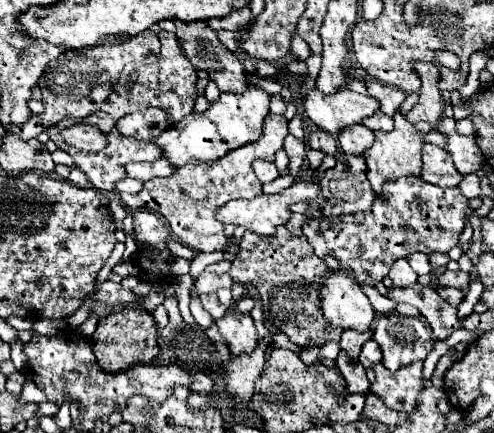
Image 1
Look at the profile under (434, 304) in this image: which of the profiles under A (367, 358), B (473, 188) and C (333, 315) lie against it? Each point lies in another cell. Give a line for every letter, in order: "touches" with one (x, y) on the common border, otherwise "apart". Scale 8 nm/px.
A: apart
B: apart
C: apart

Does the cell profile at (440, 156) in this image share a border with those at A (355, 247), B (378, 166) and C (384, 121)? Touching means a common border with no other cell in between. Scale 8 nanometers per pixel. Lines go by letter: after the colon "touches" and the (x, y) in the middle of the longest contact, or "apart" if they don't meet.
A: touches (436, 184)
B: touches (421, 160)
C: apart

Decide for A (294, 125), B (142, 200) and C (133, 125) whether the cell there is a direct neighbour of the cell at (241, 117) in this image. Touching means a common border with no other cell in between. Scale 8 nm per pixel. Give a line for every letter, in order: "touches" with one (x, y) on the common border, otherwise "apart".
A: apart
B: touches (228, 152)
C: touches (160, 132)

